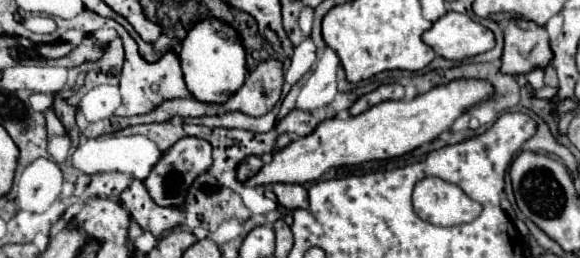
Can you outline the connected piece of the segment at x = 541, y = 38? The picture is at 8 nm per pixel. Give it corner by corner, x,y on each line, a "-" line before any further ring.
523,19
509,21
504,30
503,65
507,75
527,75
533,69
544,69
552,60
549,36
543,26

